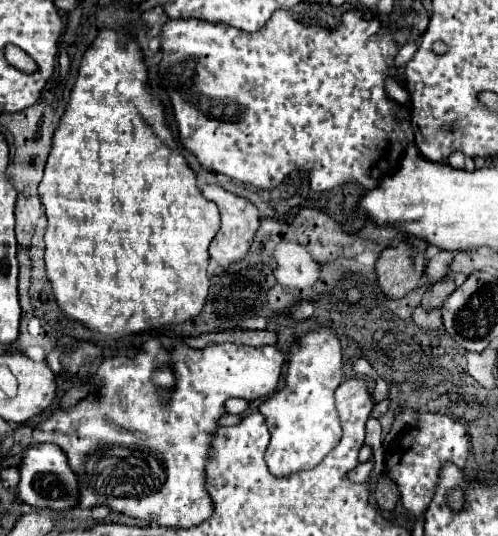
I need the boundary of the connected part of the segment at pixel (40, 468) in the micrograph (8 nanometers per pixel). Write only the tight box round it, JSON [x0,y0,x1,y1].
[19,443,77,511]

